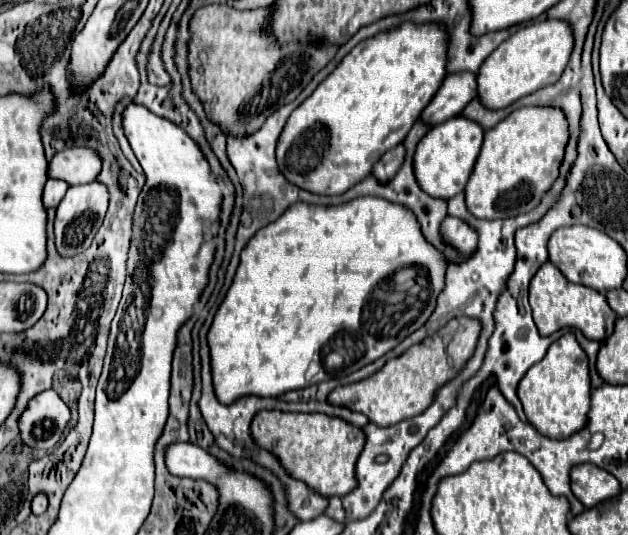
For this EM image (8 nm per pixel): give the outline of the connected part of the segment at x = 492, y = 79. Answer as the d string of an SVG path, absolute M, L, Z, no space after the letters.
M558 19L540 21L516 31L508 37L496 51L488 55L482 63L476 83L478 83L478 99L486 109L504 109L518 101L520 97L546 87L548 83L556 83L560 79L560 71L564 71L564 63L568 63L568 55L572 53L572 31L568 31L566 23Z

